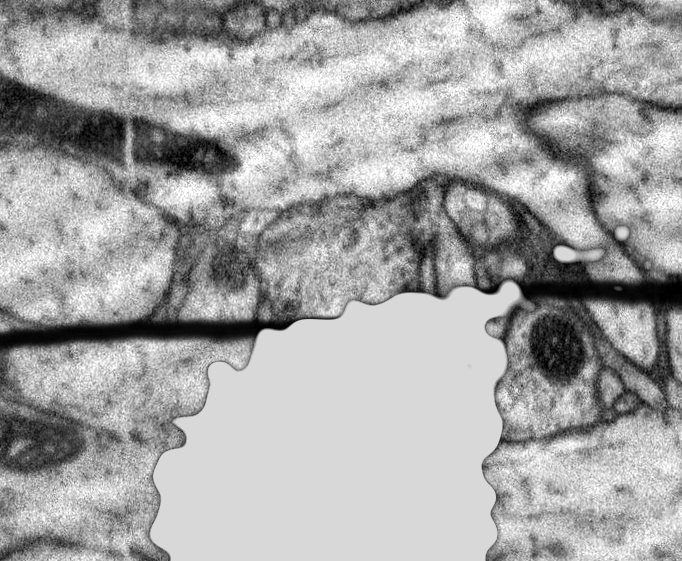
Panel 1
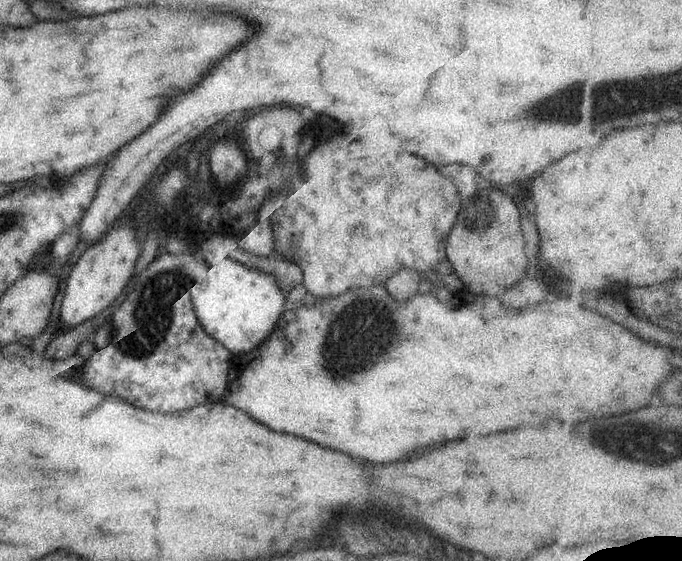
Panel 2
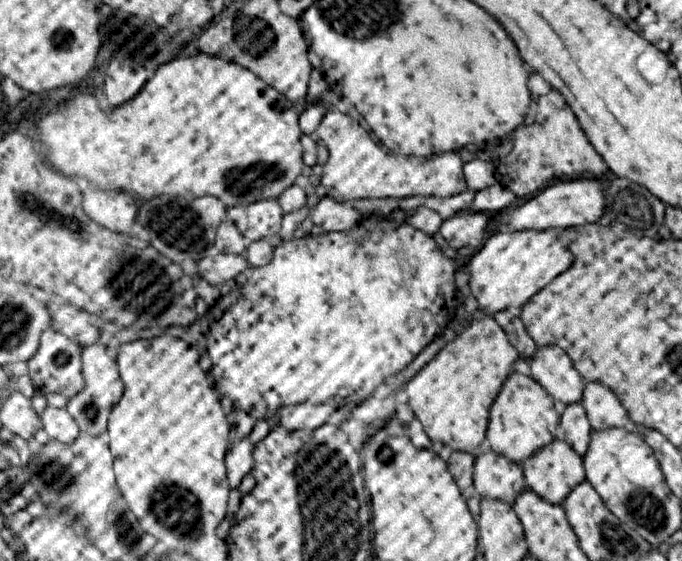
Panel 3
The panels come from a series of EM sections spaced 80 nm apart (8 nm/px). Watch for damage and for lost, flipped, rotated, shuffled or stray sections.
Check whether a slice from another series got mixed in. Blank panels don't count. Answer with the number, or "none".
3

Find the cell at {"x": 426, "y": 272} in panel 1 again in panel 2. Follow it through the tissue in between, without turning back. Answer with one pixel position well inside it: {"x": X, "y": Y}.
{"x": 236, "y": 307}

